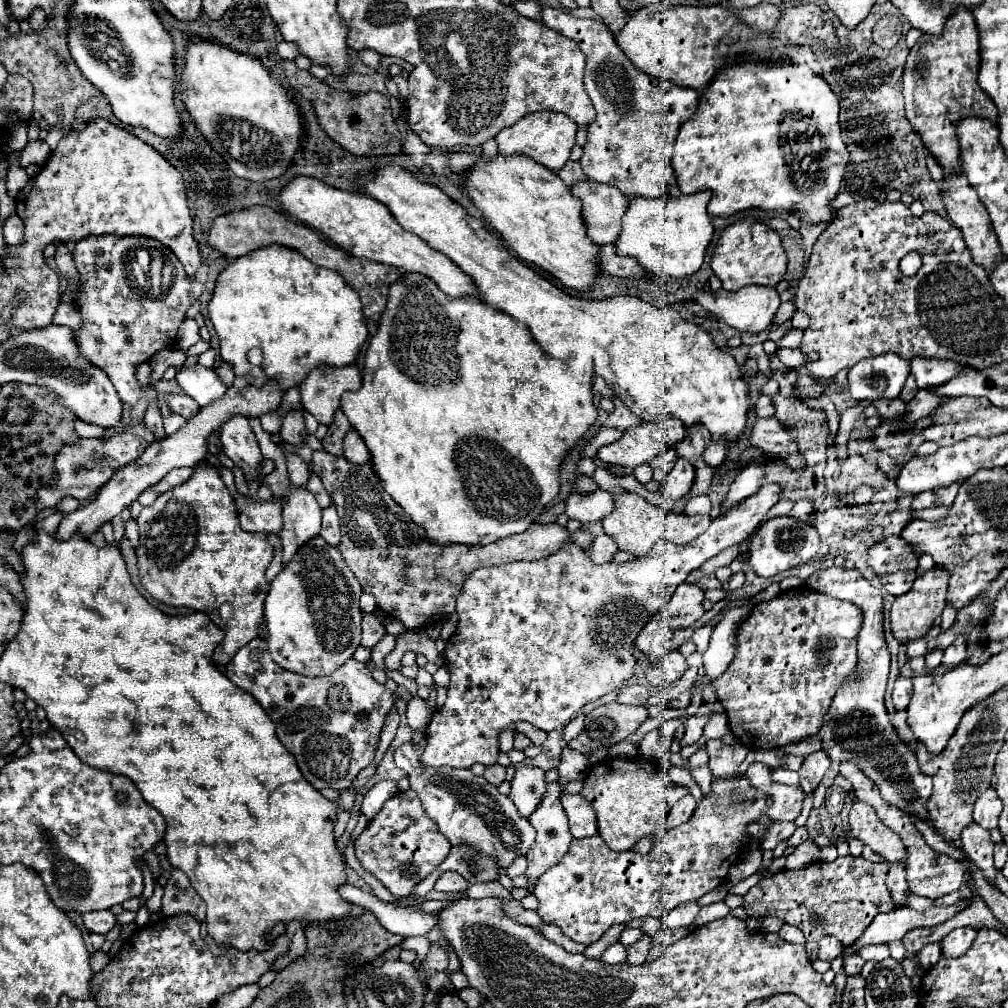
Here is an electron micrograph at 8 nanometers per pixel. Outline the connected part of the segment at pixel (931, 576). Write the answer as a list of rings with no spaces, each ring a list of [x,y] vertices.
[[[935,566],[931,570],[927,570],[925,574],[917,576],[911,592],[905,592],[903,596],[897,596],[893,606],[891,606],[891,632],[899,642],[905,640],[917,640],[923,638],[929,628],[933,626],[935,618],[941,616],[943,608],[945,608],[945,596],[947,596],[947,582],[949,582],[951,572],[947,572],[947,568]]]

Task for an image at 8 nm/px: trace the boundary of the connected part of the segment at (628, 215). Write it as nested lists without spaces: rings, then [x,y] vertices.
[[[695,192],[691,196],[677,196],[677,198],[645,198],[645,196],[631,196],[627,204],[627,212],[623,216],[623,230],[615,240],[615,248],[619,256],[635,258],[645,270],[659,274],[681,278],[693,274],[701,268],[705,248],[713,238],[713,224],[707,214],[707,202],[711,192]]]

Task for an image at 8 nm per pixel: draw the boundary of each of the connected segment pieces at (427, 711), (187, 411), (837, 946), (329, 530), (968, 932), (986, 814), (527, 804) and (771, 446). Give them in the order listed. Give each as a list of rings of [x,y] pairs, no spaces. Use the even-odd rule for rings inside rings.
[[[415,696],[409,704],[407,704],[407,722],[413,730],[421,730],[425,734],[429,722],[431,722],[431,716],[433,716],[435,708],[429,708],[419,696]]]
[[[167,394],[167,404],[171,406],[173,412],[191,418],[199,412],[199,404],[195,404],[195,400],[191,400],[187,394]]]
[[[827,936],[827,938],[823,938],[823,940],[819,942],[819,960],[831,962],[831,960],[835,960],[841,952],[843,952],[843,944],[841,944],[837,938],[833,938],[833,936]]]
[[[327,506],[323,508],[323,524],[321,524],[321,536],[329,542],[329,544],[339,544],[339,516],[335,512],[335,506]]]
[[[955,928],[953,932],[949,932],[941,940],[941,952],[943,952],[943,956],[951,956],[951,958],[963,956],[969,950],[971,942],[975,940],[975,934],[977,934],[975,928]]]
[[[987,788],[975,802],[975,810],[973,810],[973,820],[977,824],[981,824],[985,830],[991,830],[997,826],[997,818],[1001,814],[1001,800],[995,792],[995,788]]]
[[[537,766],[517,768],[517,772],[511,780],[509,800],[515,804],[519,816],[529,818],[535,812],[535,808],[543,802],[545,794],[547,794],[545,770],[541,770]]]
[[[775,416],[769,418],[757,418],[749,442],[761,450],[765,450],[771,456],[783,456],[783,458],[791,458],[787,460],[787,466],[799,470],[805,466],[803,458],[799,456],[799,448],[797,444],[791,440],[787,428],[783,424],[779,424],[779,420]]]

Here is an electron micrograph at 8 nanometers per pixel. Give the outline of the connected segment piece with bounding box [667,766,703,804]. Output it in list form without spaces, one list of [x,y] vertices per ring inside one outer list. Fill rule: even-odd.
[[[669,766],[669,776],[671,776],[671,780],[673,782],[681,782],[683,786],[687,786],[689,788],[689,792],[691,792],[691,796],[697,800],[697,804],[703,800],[703,794],[701,794],[701,790],[699,790],[699,784],[695,782],[695,778],[691,776],[691,772],[687,770],[687,768],[677,768],[677,766]]]

